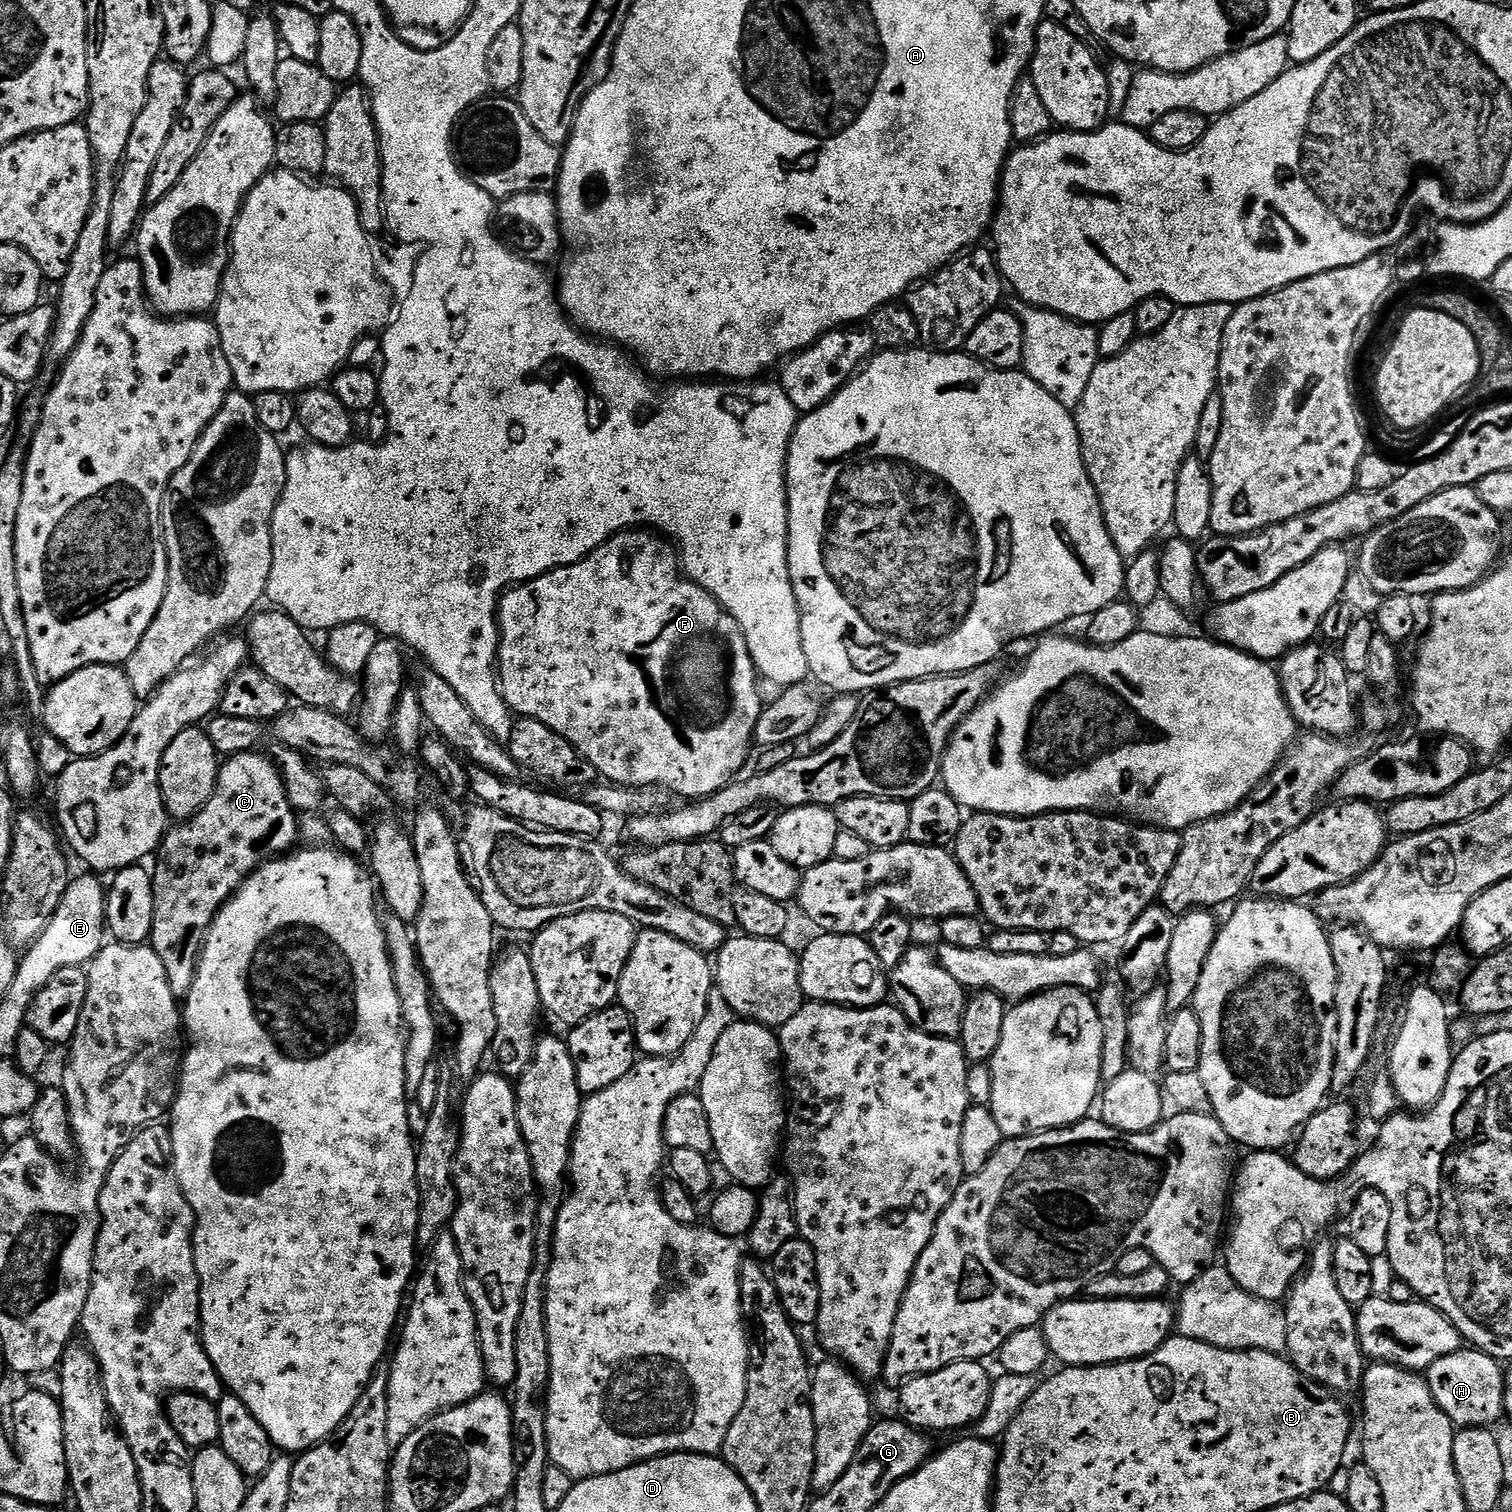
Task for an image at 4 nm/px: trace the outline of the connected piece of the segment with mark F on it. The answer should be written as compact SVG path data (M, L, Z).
M625 530L617 532L615 536L611 536L605 544L595 548L586 559L578 561L577 564L568 564L565 568L555 568L553 572L539 576L536 580L529 580L507 589L498 601L498 619L500 621L498 683L500 693L504 695L504 701L508 703L508 707L512 709L517 717L525 720L537 720L546 726L550 726L550 730L554 730L554 734L562 734L562 738L566 738L566 742L573 744L579 750L581 756L586 758L586 762L590 762L590 766L594 766L597 777L603 778L607 783L619 784L621 788L663 788L672 794L677 792L680 796L703 798L712 796L720 791L721 788L725 788L733 777L739 773L736 771L747 762L748 751L754 748L758 718L764 712L766 703L760 694L761 677L754 666L754 658L750 658L750 646L746 646L746 634L742 634L742 626L738 626L736 619L706 589L699 588L695 582L682 575L682 561L677 549L663 535L657 534L652 530Z

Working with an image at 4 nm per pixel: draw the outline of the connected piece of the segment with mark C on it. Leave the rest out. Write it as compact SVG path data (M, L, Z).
M255 751L227 757L221 763L210 802L202 806L197 816L177 823L158 849L160 869L155 869L153 879L154 916L150 946L162 958L168 981L177 994L187 994L191 990L205 939L220 909L261 864L291 853L297 847L297 809L290 802L280 769L267 755L260 755Z

